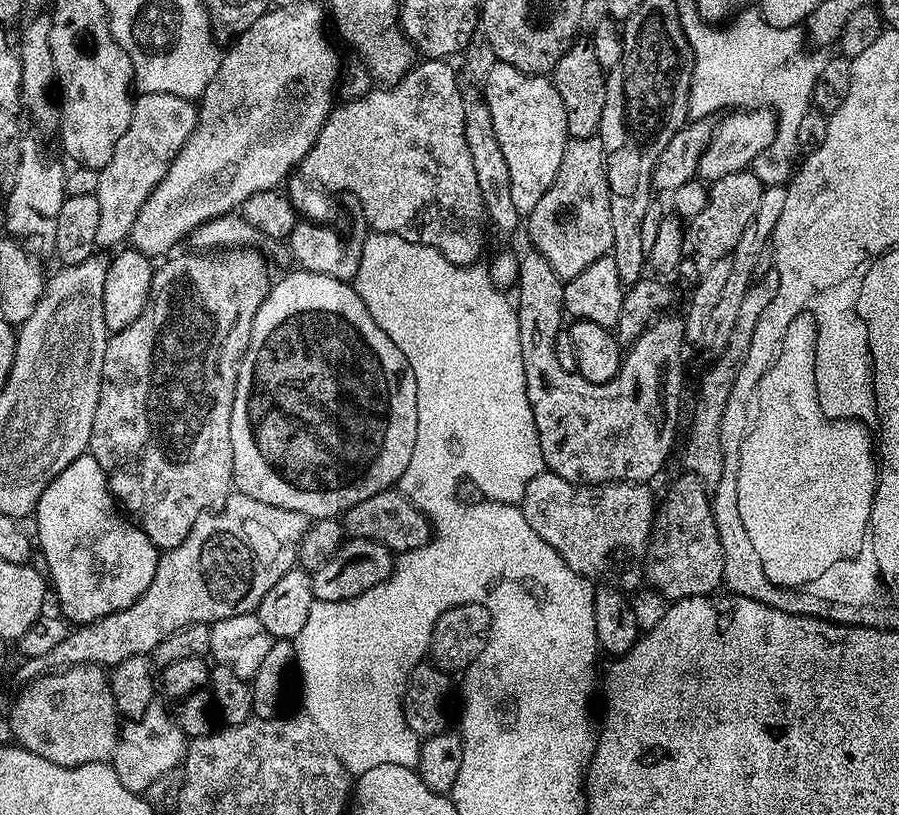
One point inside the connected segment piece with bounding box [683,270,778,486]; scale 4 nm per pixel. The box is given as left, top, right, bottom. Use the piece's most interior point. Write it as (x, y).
(702, 448)

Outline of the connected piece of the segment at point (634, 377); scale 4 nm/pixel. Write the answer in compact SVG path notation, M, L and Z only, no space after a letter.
M528 250L525 256L524 254L521 255L519 263L518 291L520 290L520 297L515 297L514 300L516 317L518 318L518 342L522 342L522 370L526 374L526 394L528 395L530 406L533 408L534 425L537 427L538 442L541 443L545 469L558 474L562 478L566 478L573 486L603 486L605 484L619 484L621 482L629 484L652 482L652 479L663 470L664 463L667 462L668 455L672 452L672 443L676 440L676 427L680 424L680 395L684 392L684 356L680 353L680 344L683 345L685 343L683 319L679 315L677 317L664 316L668 314L657 315L649 323L648 327L644 329L642 335L623 353L620 369L614 379L605 384L586 382L586 378L582 378L579 372L562 370L562 366L558 363L558 354L554 354L556 333L565 327L564 320L566 321L566 313L564 311L565 281L561 280L558 274L554 274L554 270L546 262L546 258L542 258L542 254L535 250Z

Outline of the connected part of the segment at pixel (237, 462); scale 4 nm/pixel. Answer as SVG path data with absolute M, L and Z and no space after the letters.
M295 271L269 287L268 296L254 318L248 355L240 364L234 406L230 414L230 442L234 446L232 479L239 491L245 492L250 498L258 498L258 502L294 510L316 520L326 520L339 517L350 506L366 502L366 498L374 498L374 494L387 492L399 485L406 466L410 466L410 458L414 458L414 442L418 438L418 386L414 370L410 370L410 362L406 362L402 350L398 350L398 346L394 346L394 342L382 334L382 326L370 318L370 310L366 310L362 298L351 283L313 272Z

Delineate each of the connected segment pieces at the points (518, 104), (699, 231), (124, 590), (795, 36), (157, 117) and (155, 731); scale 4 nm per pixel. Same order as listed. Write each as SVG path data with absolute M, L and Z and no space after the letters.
M499 62L482 79L482 95L494 122L494 134L498 134L498 146L502 146L502 155L510 170L514 210L522 214L532 212L542 194L550 190L570 139L562 98L558 98L558 90L547 75L523 72Z
M745 170L726 174L726 178L711 181L707 189L708 201L705 209L694 214L686 224L686 244L697 252L697 257L705 256L705 261L731 257L738 246L738 238L746 231L746 226L758 214L758 206L762 203L762 194L766 185L756 177L755 171Z
M91 454L74 458L46 486L36 504L35 520L34 536L48 563L46 576L51 591L53 588L60 599L59 611L65 621L76 626L93 624L128 608L150 586L161 549L131 519L122 515L108 489L107 474Z
M745 10L723 26L699 23L688 32L693 58L688 99L688 114L692 120L707 120L715 117L715 112L757 107L761 103L760 95L779 82L784 67L806 45L803 27L770 26L770 22L766 22L756 10Z
M141 92L132 105L130 126L126 134L118 138L110 162L100 169L98 190L98 238L97 249L115 249L129 239L134 220L138 212L148 201L149 194L164 180L166 170L172 165L172 159L180 153L182 146L196 129L198 108L193 101L178 94L158 94Z
M153 702L145 712L121 727L110 763L126 790L143 794L154 778L162 778L162 774L175 772L181 767L185 751L186 737L183 730L176 724L169 709L167 712L159 702Z

